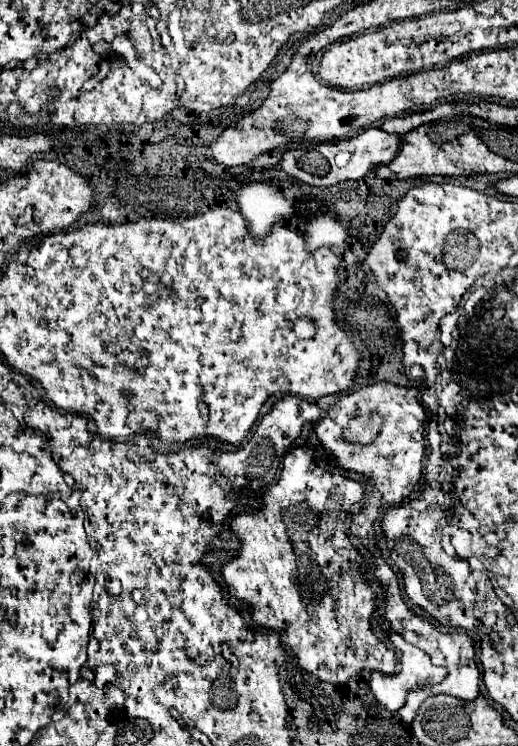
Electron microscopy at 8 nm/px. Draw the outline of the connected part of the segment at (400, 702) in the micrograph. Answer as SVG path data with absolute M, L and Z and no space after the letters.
M392 632L390 634L390 642L392 646L400 652L400 666L398 666L398 672L396 674L372 674L372 680L370 680L370 688L376 696L376 700L388 708L390 712L398 712L402 706L404 706L404 700L408 696L408 692L416 690L416 688L424 688L424 686L432 686L432 684L438 684L440 680L444 680L446 676L446 668L440 668L440 666L434 666L430 660L428 660L428 654L422 652L420 648L416 648L414 644L408 644L400 634Z

